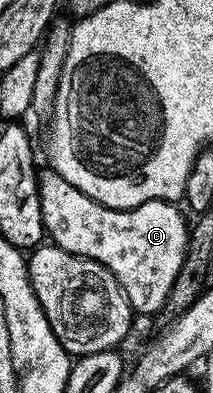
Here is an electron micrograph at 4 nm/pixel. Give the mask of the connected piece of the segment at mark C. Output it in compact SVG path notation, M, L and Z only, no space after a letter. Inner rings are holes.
M55 171L38 177L42 219L51 244L106 266L137 314L160 312L186 259L189 222L175 204L147 201L133 209L111 209L78 191Z

